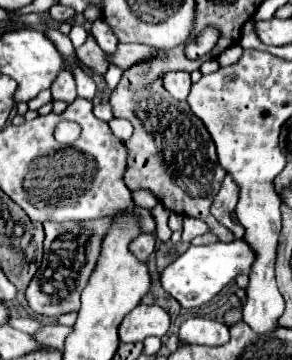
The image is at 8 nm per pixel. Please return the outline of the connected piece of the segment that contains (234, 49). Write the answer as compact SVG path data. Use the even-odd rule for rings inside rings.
M235 44L228 48L228 50L224 51L217 60L221 67L226 67L236 63L241 58L242 54L242 47L239 44Z

